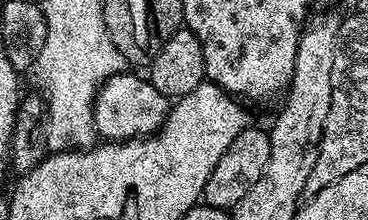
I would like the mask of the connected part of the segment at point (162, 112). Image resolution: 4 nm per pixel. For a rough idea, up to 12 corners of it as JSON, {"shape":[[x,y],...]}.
{"shape":[[125,70],[96,94],[97,137],[151,136],[170,107],[143,75]]}

